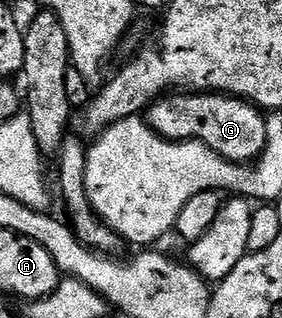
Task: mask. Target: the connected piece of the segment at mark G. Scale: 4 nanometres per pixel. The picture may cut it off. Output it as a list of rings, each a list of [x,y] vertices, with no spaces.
[[[221,92],[166,94],[154,101],[144,119],[152,131],[166,140],[199,140],[216,154],[234,164],[249,164],[258,159],[266,145],[266,116],[249,100]]]

